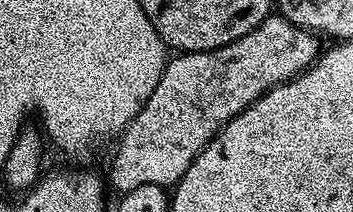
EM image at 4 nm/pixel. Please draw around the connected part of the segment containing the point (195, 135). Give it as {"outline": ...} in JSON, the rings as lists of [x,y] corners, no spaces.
{"outline":[[[272,16],[266,18],[261,24],[257,24],[257,28],[253,28],[253,32],[249,32],[245,36],[241,36],[241,40],[233,40],[229,44],[225,44],[216,50],[206,50],[205,52],[179,52],[168,61],[167,67],[161,72],[161,80],[157,80],[157,88],[153,88],[153,96],[149,96],[149,100],[141,108],[141,112],[137,112],[137,116],[127,126],[122,134],[118,135],[117,142],[119,147],[115,150],[115,159],[111,162],[111,182],[109,178],[109,186],[116,190],[116,195],[122,196],[133,192],[133,188],[141,188],[141,184],[153,184],[154,186],[162,186],[164,188],[174,187],[175,183],[181,180],[181,176],[185,176],[185,172],[189,168],[189,164],[193,164],[195,157],[203,151],[207,145],[214,140],[215,135],[219,133],[225,123],[233,116],[237,116],[249,104],[253,104],[260,98],[266,90],[272,90],[274,86],[280,86],[283,82],[287,82],[290,78],[296,78],[302,74],[321,53],[320,39],[316,37],[312,31],[302,30],[296,26],[289,18],[282,16]]]}

